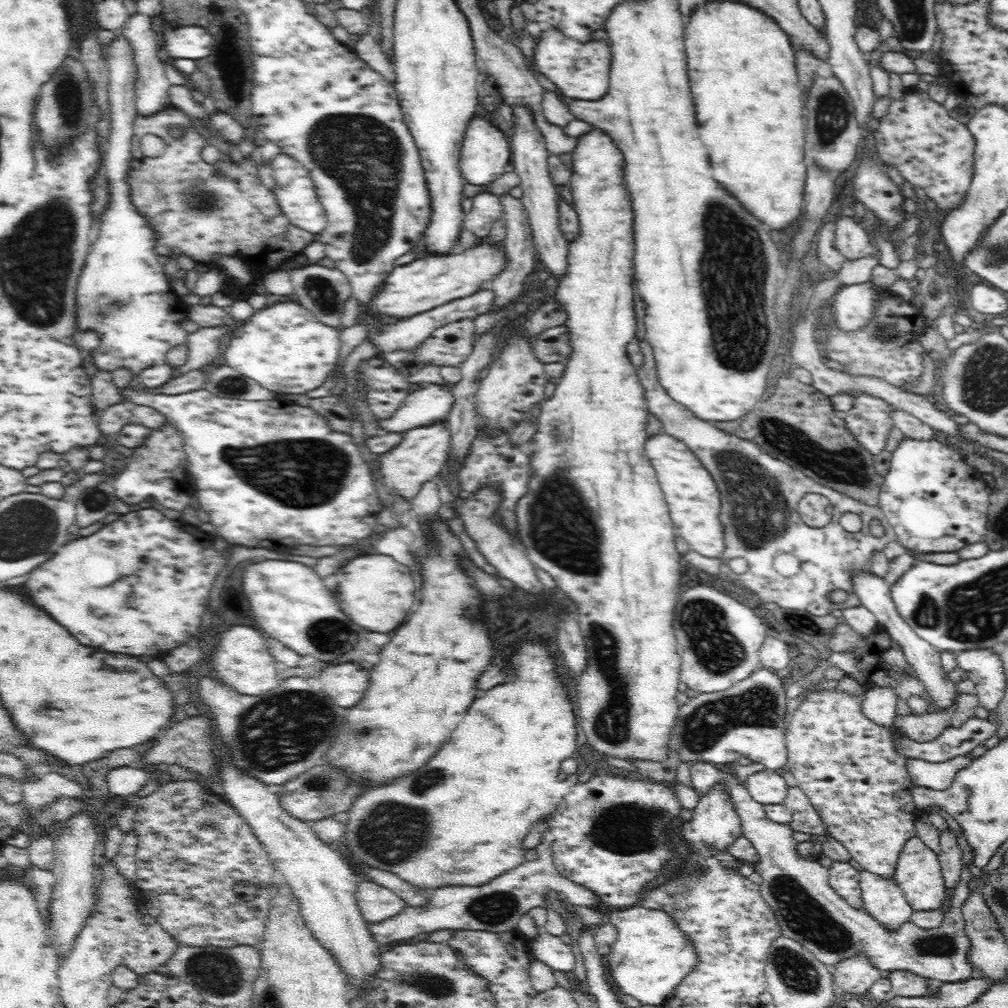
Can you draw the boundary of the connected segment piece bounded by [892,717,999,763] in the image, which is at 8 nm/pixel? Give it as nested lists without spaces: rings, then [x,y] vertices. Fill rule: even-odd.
[[[973,717],[960,728],[948,727],[932,741],[914,741],[899,730],[893,731],[892,735],[895,736],[896,752],[905,759],[942,763],[968,754],[988,738],[997,736],[998,729],[999,722],[995,717]]]

